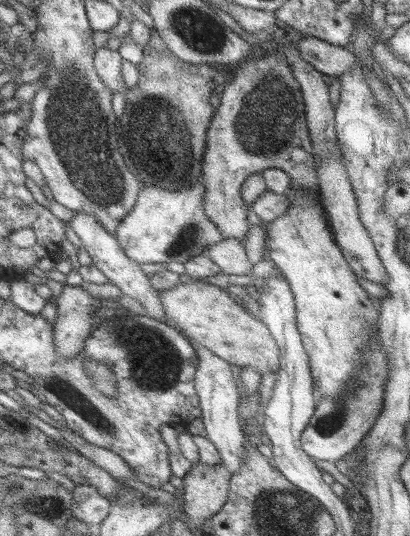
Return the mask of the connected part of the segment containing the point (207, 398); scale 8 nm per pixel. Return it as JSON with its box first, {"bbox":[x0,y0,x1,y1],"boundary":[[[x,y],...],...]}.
{"bbox":[186,337,244,474],"boundary":[[[186,337],[186,339],[192,345],[196,359],[198,359],[198,365],[193,373],[193,390],[199,401],[198,407],[204,426],[204,438],[208,439],[214,445],[214,449],[218,451],[219,465],[222,465],[230,474],[236,473],[240,469],[242,459],[244,459],[244,450],[242,450],[244,434],[239,424],[239,396],[235,387],[236,383],[230,372],[230,363],[216,357],[204,347],[192,342],[190,338]]]}

